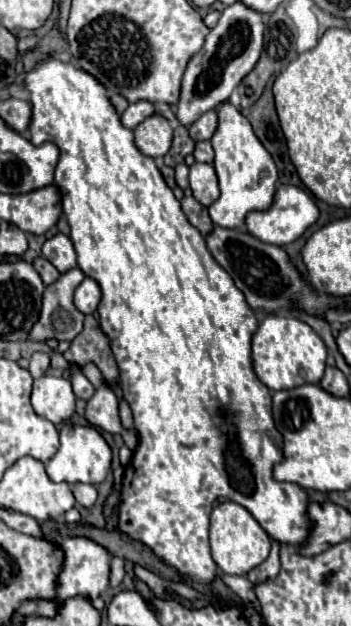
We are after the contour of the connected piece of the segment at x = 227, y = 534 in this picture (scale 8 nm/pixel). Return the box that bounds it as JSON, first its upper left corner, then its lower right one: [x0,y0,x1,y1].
[210,501,270,575]

